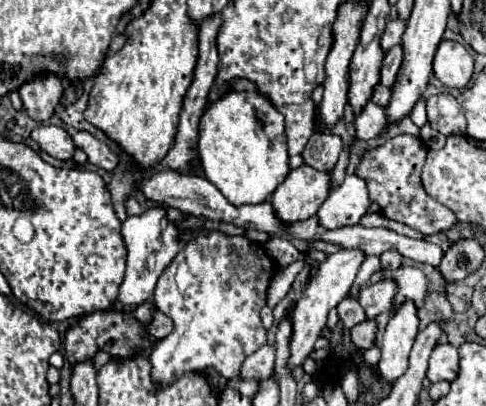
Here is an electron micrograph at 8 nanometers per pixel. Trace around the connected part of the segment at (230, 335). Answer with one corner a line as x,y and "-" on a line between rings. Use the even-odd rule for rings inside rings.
195,232
195,240
191,244
187,244
179,256
175,256
175,260
169,264
169,268
161,274
161,278
157,280
157,288
155,288
155,306
167,314
175,328
173,332
163,338
151,352
149,360
151,360
151,374
153,380
159,384
171,384
175,382
183,372
187,370
205,370
205,368
215,368
219,374
223,372
223,378
231,380
237,378
241,372
241,366
245,362
247,356
251,356
255,350
259,350
265,342
267,342
267,330
261,324
259,318
259,310
265,306
267,300
267,286
277,270
275,262
269,258
269,254
265,250
257,250
259,246
255,246
253,242
249,242
245,236
225,236
219,232
-
185,262
189,266
189,272
195,276
195,284
187,286
187,288
179,288
175,274
179,264

